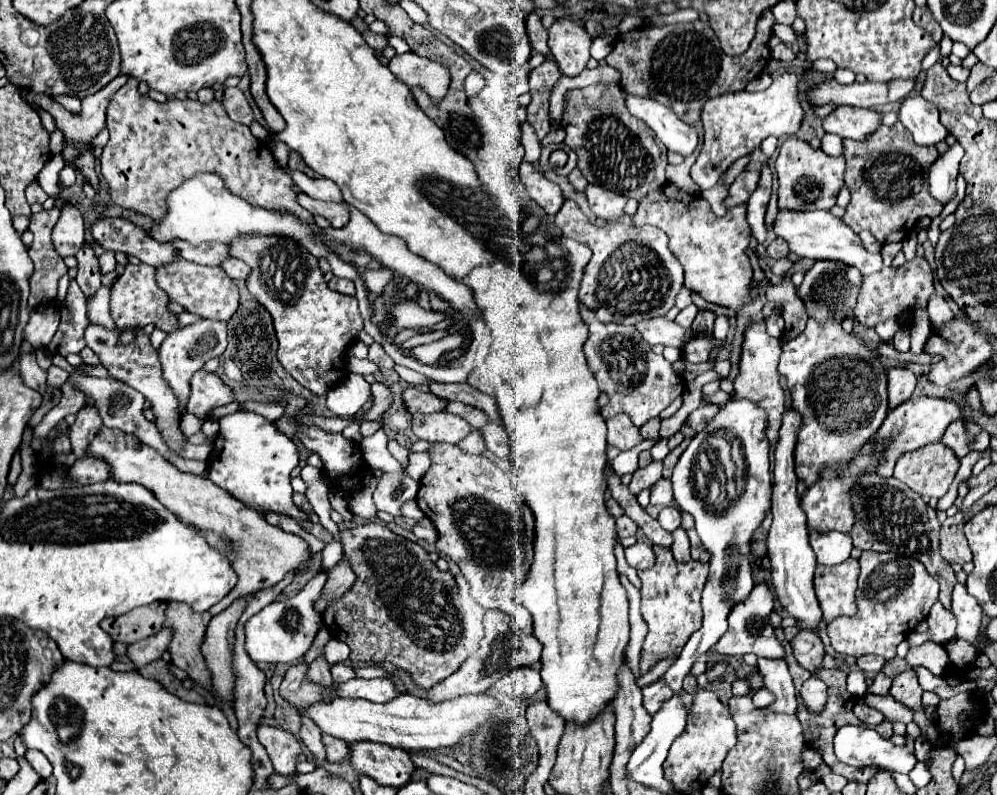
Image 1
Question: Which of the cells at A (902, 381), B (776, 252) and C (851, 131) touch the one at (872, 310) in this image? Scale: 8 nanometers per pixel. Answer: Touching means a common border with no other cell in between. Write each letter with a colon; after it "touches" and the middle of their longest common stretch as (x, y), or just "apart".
A: apart
B: apart
C: apart

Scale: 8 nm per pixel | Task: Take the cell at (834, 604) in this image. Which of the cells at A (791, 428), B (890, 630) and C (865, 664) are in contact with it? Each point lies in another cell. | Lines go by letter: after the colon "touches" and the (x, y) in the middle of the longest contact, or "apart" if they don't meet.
A: touches (815, 593)
B: touches (854, 598)
C: apart

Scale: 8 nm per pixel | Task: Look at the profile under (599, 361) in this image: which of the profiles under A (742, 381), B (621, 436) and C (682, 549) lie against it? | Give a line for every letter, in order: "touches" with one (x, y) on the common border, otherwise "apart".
A: apart
B: touches (626, 414)
C: apart

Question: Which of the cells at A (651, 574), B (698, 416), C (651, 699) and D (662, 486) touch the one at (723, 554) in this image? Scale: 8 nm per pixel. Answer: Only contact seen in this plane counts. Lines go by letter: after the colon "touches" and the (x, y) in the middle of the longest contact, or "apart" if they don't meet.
A: touches (701, 610)
B: touches (710, 421)
C: touches (666, 685)
D: touches (672, 491)

